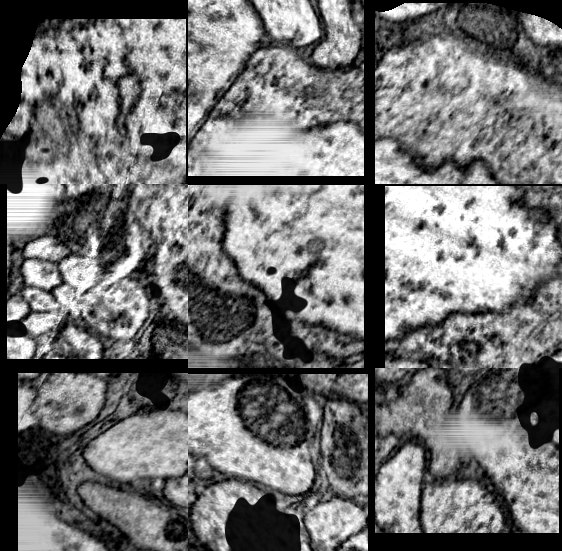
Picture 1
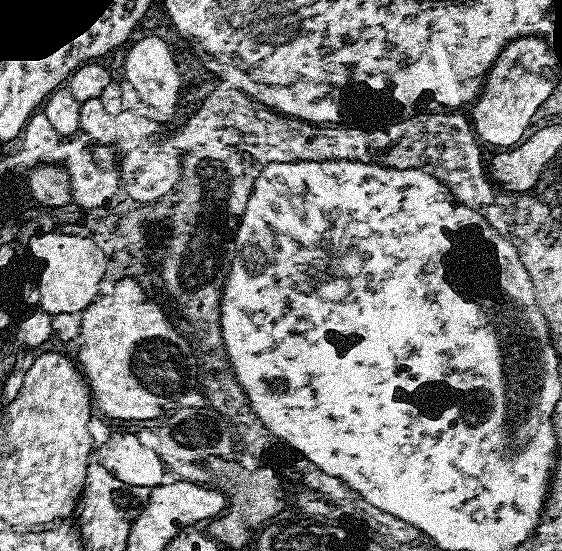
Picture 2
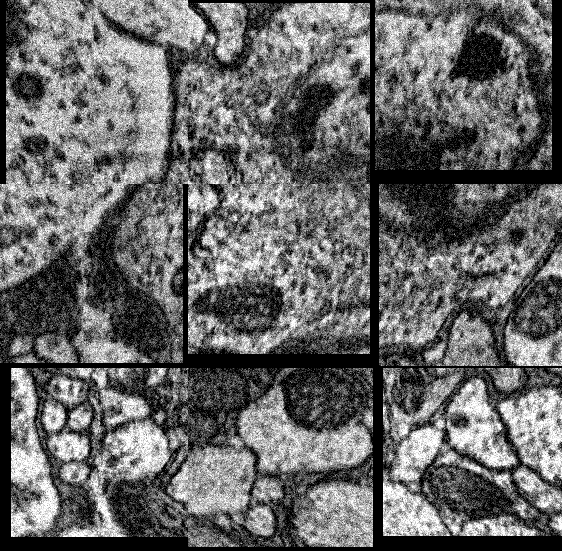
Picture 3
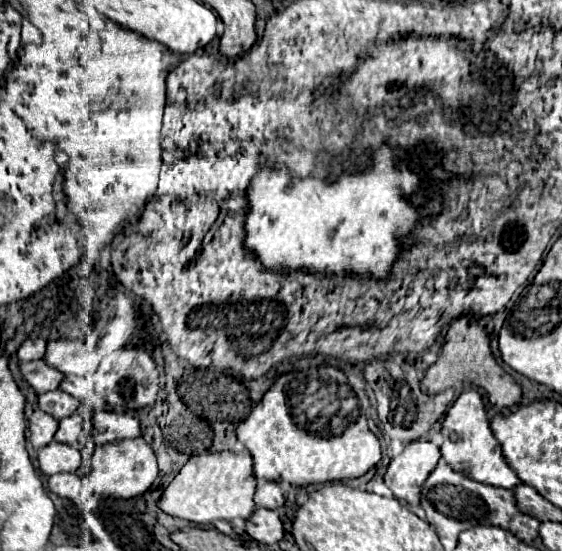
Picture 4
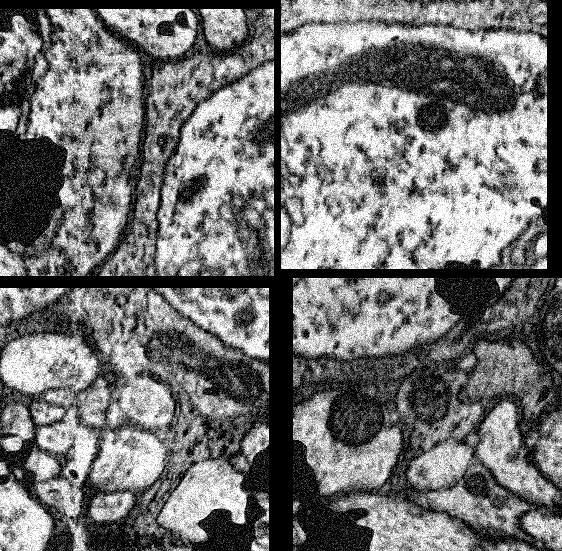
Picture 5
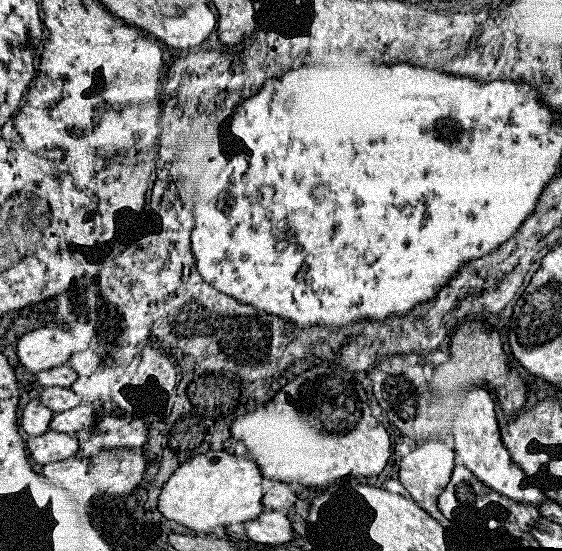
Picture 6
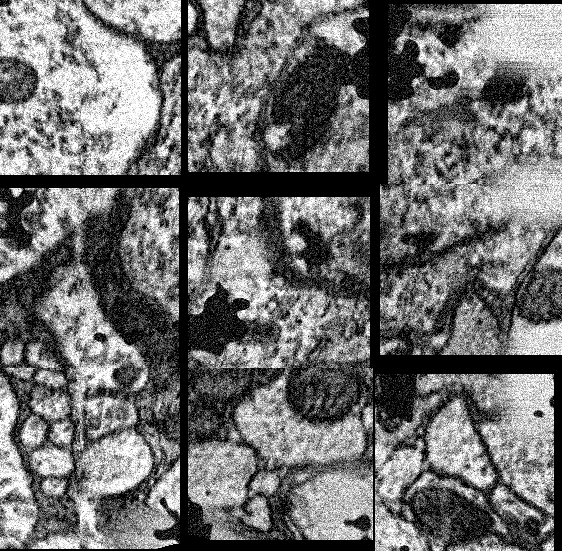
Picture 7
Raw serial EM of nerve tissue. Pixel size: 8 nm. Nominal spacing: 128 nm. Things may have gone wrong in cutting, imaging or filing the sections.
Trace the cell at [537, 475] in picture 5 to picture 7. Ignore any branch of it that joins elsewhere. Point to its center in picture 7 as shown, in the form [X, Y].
[455, 448]

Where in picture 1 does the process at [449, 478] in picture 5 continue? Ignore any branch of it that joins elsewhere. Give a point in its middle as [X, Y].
[326, 527]

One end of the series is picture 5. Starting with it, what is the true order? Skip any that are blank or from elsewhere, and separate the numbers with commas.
5, 2, 6, 1, 4, 3, 7

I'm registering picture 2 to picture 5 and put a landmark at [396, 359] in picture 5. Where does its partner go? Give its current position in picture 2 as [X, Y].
[228, 404]

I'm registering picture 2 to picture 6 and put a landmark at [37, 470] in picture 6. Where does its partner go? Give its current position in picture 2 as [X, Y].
[37, 108]

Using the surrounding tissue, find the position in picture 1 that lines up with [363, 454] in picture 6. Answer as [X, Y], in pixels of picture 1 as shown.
[281, 474]

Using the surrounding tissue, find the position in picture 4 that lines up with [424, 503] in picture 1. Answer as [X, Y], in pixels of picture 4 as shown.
[500, 436]

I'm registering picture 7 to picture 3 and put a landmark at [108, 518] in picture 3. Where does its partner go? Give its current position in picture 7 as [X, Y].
[90, 530]

